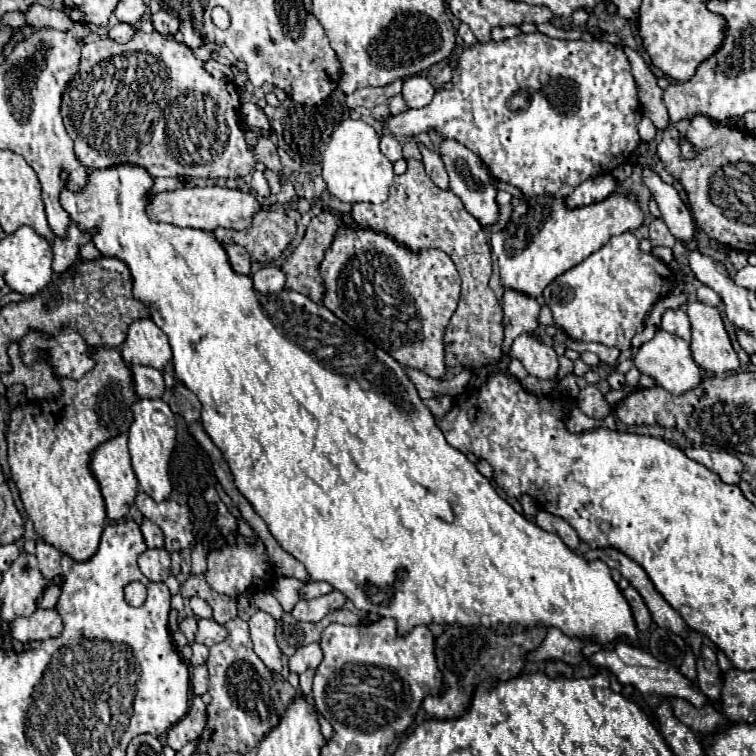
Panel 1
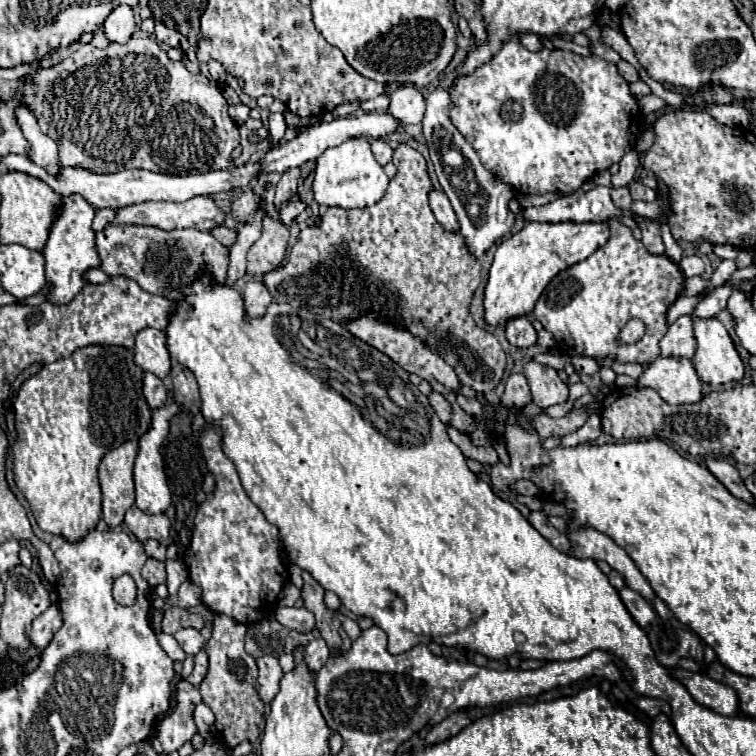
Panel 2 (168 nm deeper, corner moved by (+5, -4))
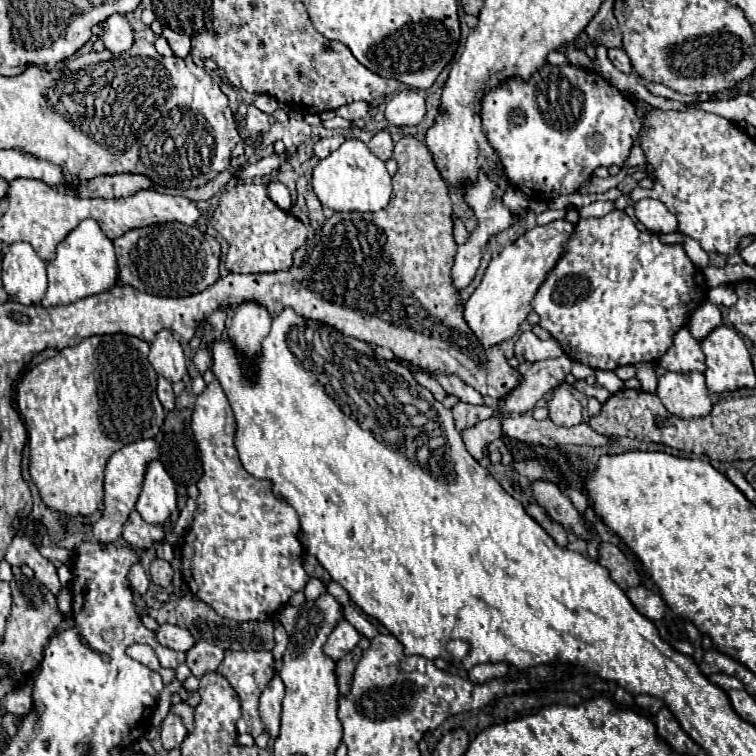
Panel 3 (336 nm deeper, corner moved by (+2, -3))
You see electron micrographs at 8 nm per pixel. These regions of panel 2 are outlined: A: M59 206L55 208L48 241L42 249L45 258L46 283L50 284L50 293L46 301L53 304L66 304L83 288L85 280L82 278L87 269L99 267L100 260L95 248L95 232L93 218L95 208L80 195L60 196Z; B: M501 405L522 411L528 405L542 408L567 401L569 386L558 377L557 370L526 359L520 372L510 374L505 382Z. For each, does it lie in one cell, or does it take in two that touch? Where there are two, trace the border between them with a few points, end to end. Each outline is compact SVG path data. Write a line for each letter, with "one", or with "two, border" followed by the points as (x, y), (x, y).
A: one
B: two, border (519, 372), (527, 381), (532, 404)

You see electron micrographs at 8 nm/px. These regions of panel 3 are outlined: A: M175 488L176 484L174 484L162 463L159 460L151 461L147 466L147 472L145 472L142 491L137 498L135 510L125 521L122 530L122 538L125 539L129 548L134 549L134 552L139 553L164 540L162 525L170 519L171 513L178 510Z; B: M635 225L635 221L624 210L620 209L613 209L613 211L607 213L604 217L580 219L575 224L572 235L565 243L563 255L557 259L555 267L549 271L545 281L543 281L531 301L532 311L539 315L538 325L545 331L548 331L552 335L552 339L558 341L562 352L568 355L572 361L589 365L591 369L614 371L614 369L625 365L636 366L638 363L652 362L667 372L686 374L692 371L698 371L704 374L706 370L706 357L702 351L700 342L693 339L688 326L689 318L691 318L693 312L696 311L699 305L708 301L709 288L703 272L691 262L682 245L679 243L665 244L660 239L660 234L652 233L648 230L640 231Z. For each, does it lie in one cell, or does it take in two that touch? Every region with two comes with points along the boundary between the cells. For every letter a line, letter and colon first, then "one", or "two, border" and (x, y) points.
A: two, border (136, 509), (136, 512), (145, 521), (161, 526)
B: two, border (687, 324), (673, 336), (673, 342), (658, 359), (657, 364)

